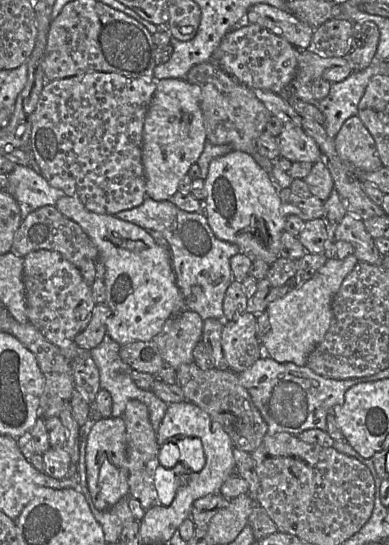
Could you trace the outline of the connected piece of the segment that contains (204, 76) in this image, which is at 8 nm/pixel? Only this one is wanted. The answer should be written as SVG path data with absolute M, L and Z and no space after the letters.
M204 62L193 67L185 80L195 84L201 93L201 109L207 140L213 145L229 144L234 150L248 153L271 176L274 161L256 151L259 136L265 132L268 120L273 116L256 97L252 89L239 83L214 62Z

